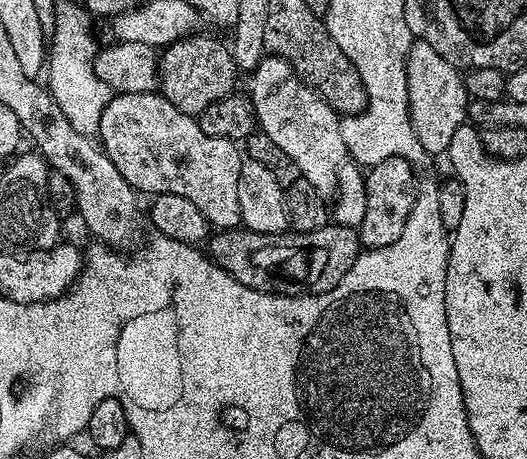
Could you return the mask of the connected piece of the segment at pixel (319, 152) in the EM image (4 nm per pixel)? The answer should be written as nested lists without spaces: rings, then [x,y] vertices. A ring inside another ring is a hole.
[[[265,55],[260,65],[250,73],[250,80],[257,125],[274,138],[281,150],[286,150],[286,154],[294,158],[294,166],[298,166],[302,179],[310,182],[320,196],[335,197],[338,170],[348,156],[342,142],[341,117],[292,69],[292,63],[280,56]]]

